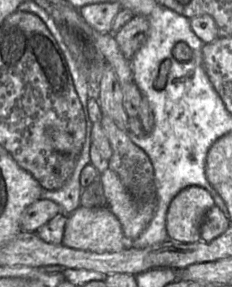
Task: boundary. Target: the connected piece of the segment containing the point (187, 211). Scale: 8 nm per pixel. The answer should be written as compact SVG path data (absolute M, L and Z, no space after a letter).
M189 186L180 191L170 203L166 228L169 239L181 243L201 240L200 228L203 219L215 206L212 195L200 186Z

